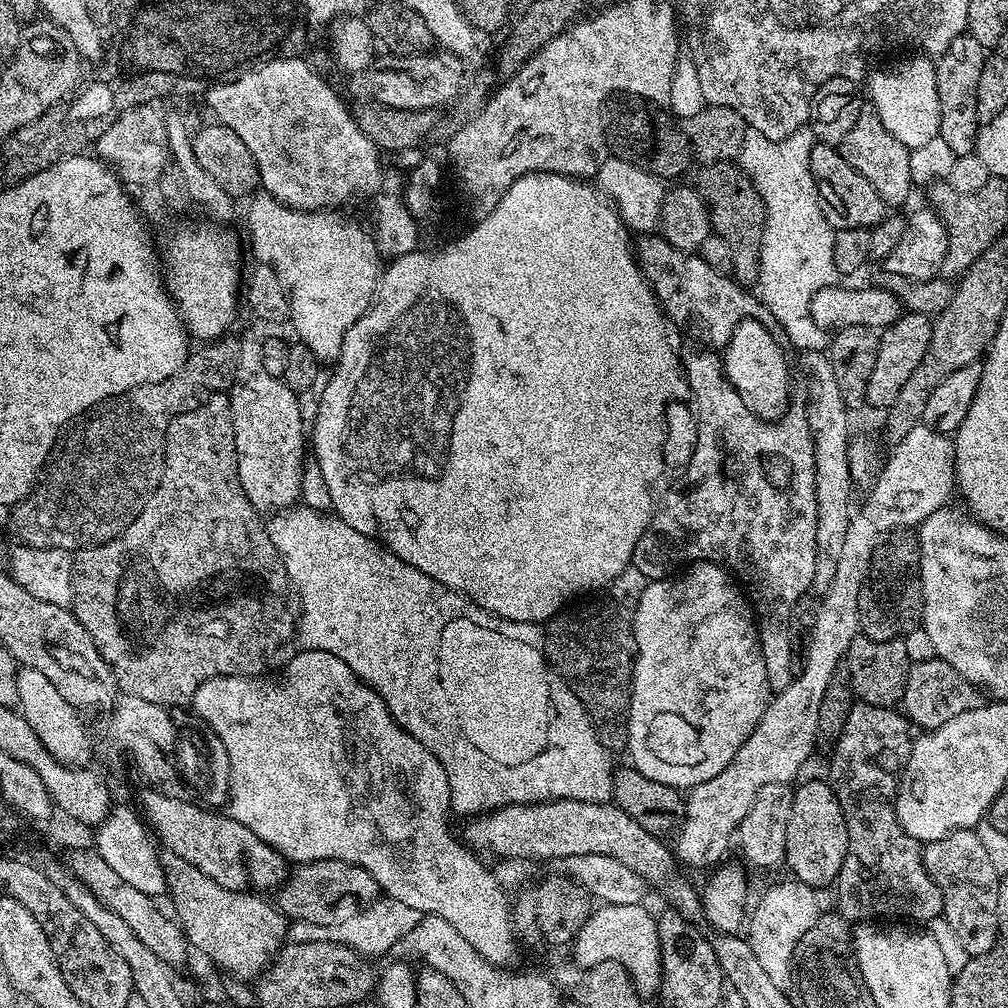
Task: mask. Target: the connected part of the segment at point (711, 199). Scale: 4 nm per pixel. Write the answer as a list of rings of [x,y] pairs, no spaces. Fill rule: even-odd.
[[[708,162],[696,172],[696,193],[708,208],[715,235],[728,243],[732,255],[731,275],[756,276],[760,269],[760,247],[764,233],[764,203],[752,180],[732,162]]]

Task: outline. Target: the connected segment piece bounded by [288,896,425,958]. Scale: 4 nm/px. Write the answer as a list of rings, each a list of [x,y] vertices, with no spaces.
[[[384,896],[363,907],[351,906],[334,922],[316,925],[304,921],[293,921],[289,925],[288,936],[293,943],[330,941],[332,944],[344,944],[365,957],[373,958],[372,956],[387,955],[390,948],[413,930],[424,915],[425,913],[407,905],[406,902]]]

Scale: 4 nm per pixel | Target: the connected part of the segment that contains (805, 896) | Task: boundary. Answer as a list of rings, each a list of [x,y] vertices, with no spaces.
[[[795,878],[787,879],[781,884],[770,885],[761,894],[760,901],[757,904],[755,901],[750,912],[750,923],[746,928],[746,937],[753,946],[759,965],[766,970],[771,981],[783,990],[793,983],[794,957],[802,934],[806,934],[806,930],[810,930],[810,926],[814,926],[814,922],[822,914],[820,900],[816,897],[819,896],[817,889]]]

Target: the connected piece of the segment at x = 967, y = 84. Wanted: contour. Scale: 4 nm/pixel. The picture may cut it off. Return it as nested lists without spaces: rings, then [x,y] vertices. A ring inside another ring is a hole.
[[[970,35],[956,36],[935,61],[937,106],[940,111],[938,135],[950,146],[953,157],[970,155],[976,147],[978,121],[976,119],[976,95],[978,78],[982,78],[982,66],[986,59],[985,45]]]

